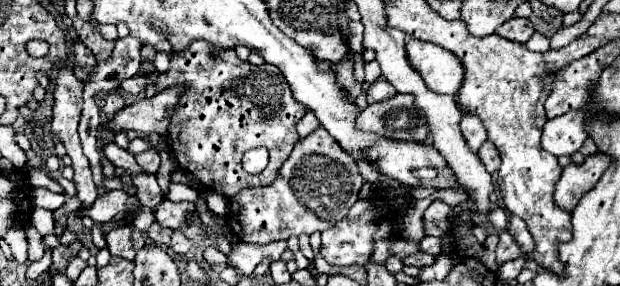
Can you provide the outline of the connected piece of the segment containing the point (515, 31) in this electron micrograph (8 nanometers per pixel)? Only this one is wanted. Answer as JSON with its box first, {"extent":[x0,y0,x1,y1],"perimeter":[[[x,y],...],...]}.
{"extent":[496,17,534,43],"perimeter":[[[512,17],[506,23],[502,23],[500,27],[496,27],[496,35],[502,35],[504,39],[510,39],[510,41],[526,43],[534,35],[534,27],[532,27],[530,19]]]}

